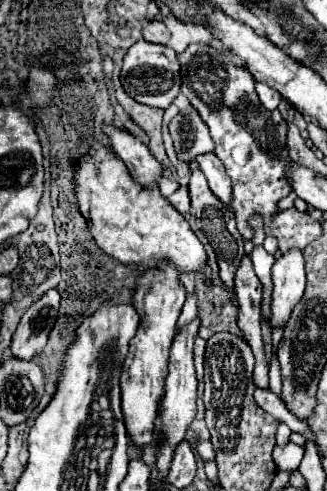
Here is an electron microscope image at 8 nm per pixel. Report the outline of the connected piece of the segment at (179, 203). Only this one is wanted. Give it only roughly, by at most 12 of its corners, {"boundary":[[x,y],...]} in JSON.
{"boundary":[[180,186],[168,202],[180,212],[190,210],[188,188]]}

